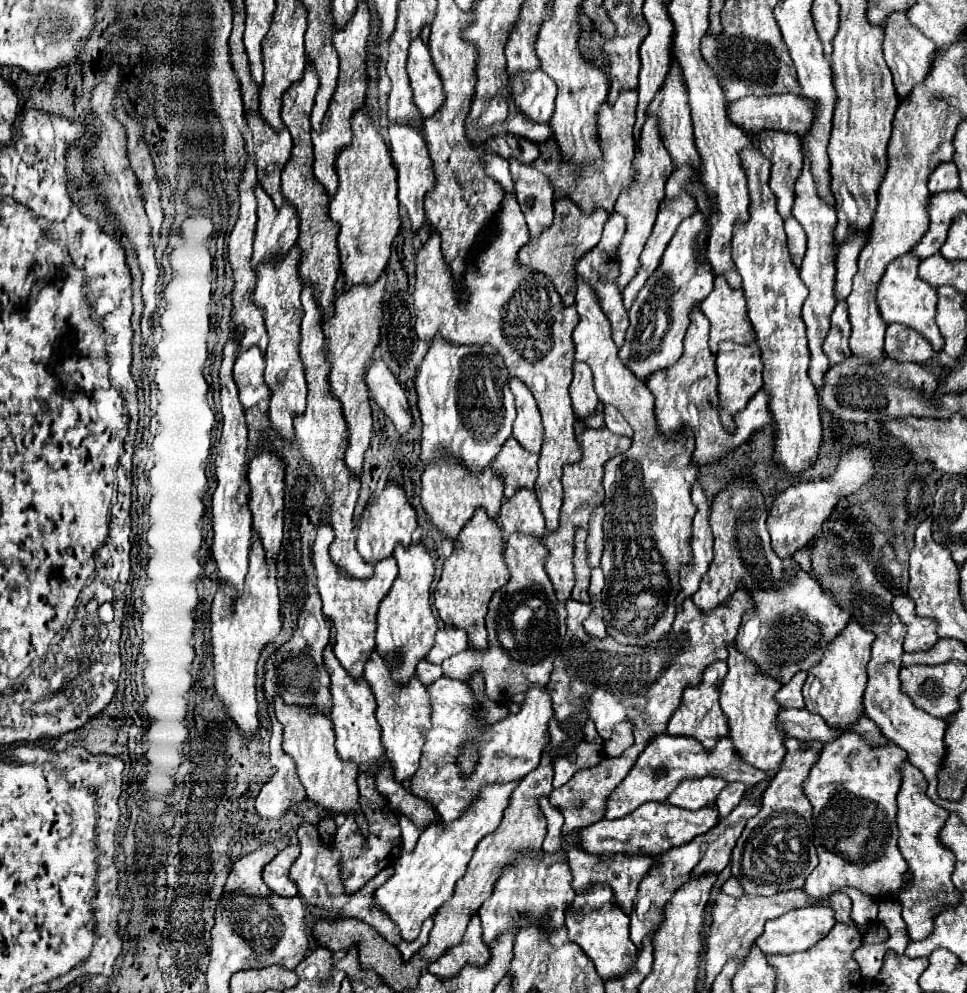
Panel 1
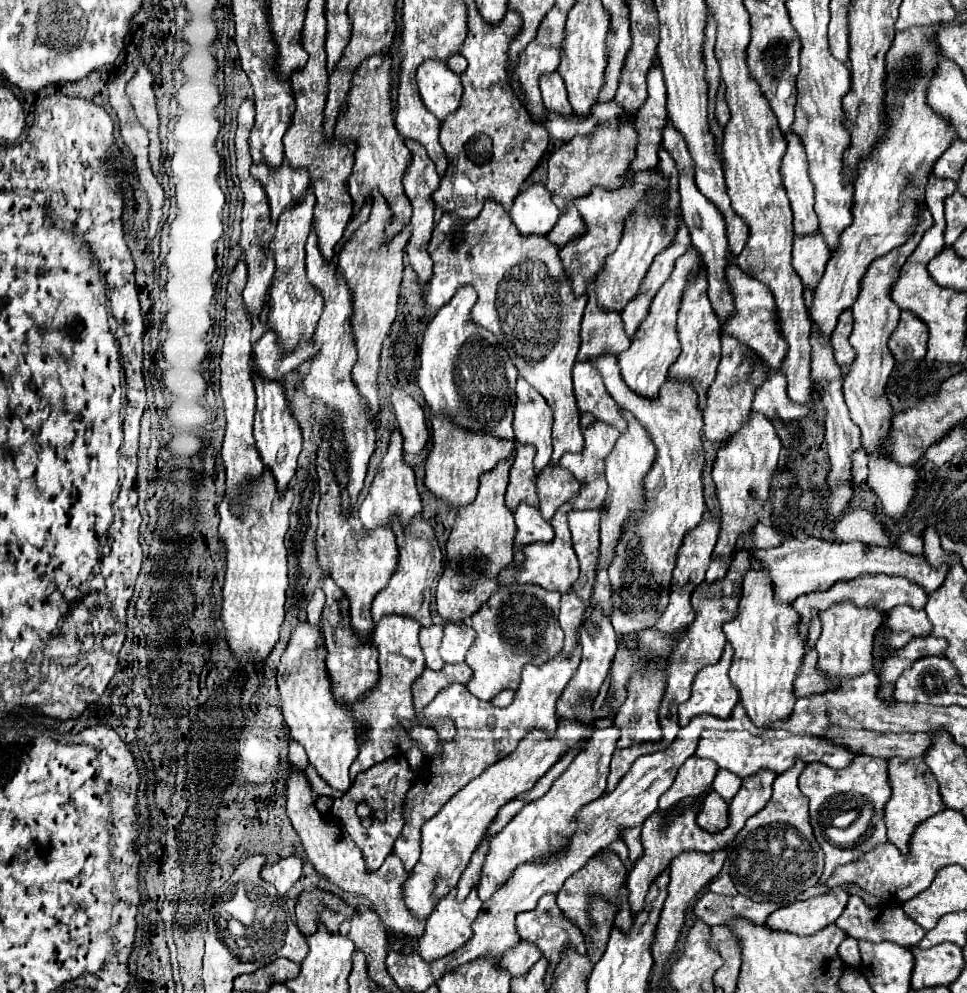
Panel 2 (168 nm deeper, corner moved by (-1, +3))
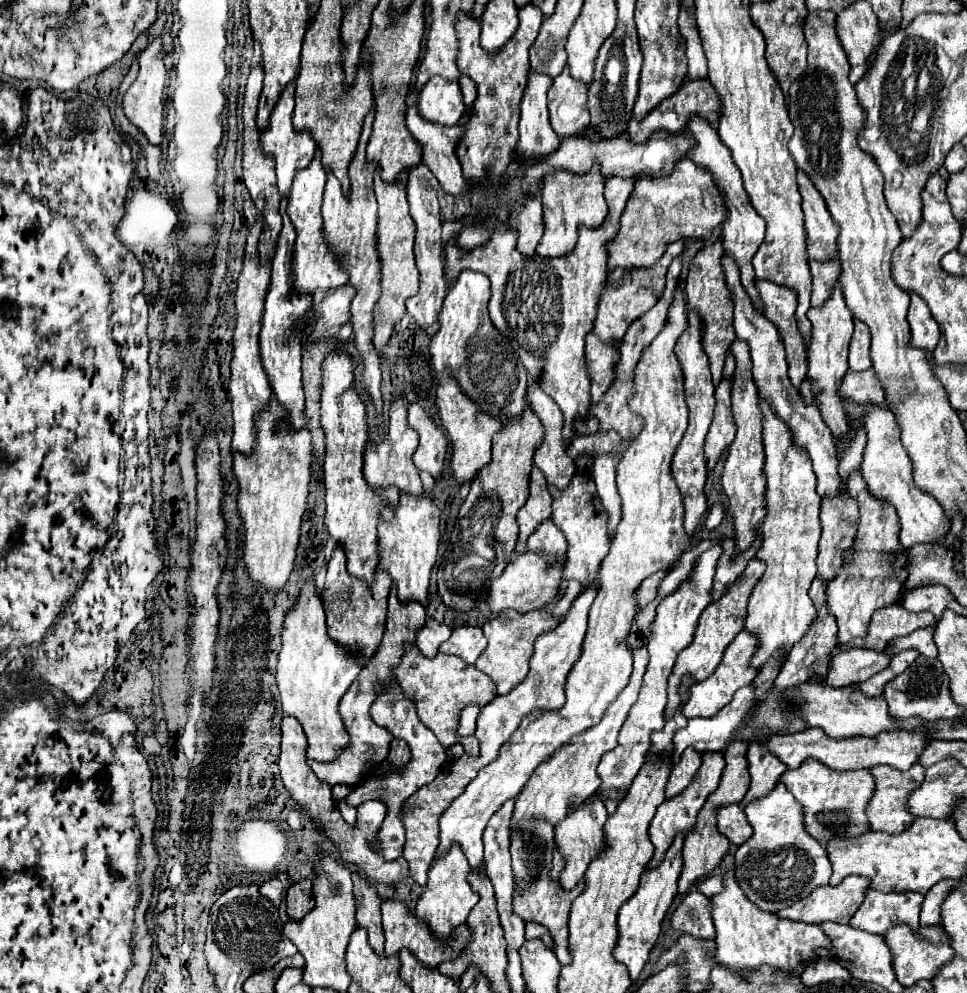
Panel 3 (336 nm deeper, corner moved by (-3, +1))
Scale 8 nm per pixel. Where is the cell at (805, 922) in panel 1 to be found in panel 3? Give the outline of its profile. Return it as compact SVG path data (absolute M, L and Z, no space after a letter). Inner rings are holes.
M848 876L838 886L816 888L810 896L794 902L792 906L776 914L780 918L804 924L822 924L822 922L848 924L848 920L858 910L866 890L868 890L866 878Z

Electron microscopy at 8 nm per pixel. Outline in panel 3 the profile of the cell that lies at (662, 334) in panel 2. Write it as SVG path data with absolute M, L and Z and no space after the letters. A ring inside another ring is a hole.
M676 288L668 308L668 322L652 344L642 352L634 370L634 394L628 406L634 414L644 418L642 432L622 454L616 466L616 484L622 498L622 520L612 538L612 548L598 572L598 594L590 606L588 632L582 644L578 662L566 680L566 704L558 712L536 710L528 714L508 744L502 746L496 762L484 766L478 776L466 786L458 800L454 800L440 816L440 844L436 858L446 854L452 844L458 844L472 868L482 862L482 834L492 814L520 790L534 774L536 766L554 756L554 750L570 744L570 740L602 720L602 714L618 698L632 674L632 652L626 646L626 634L636 616L634 590L644 578L658 570L668 570L680 554L692 548L690 538L682 526L682 496L672 480L670 462L676 446L680 444L688 426L688 408L684 402L682 368L676 358L674 346L686 332L686 308L682 292Z

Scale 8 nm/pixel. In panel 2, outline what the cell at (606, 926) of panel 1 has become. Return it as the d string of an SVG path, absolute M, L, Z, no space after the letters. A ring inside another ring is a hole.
M600 852L596 856L592 856L592 860L588 860L588 864L584 864L584 868L580 868L578 872L574 872L572 876L568 876L568 880L564 882L564 886L560 888L558 892L558 906L564 910L564 914L574 920L584 938L588 936L588 916L586 916L586 908L588 908L588 894L600 894L612 902L618 902L620 904L620 910L616 914L616 920L614 924L624 928L624 932L630 928L630 922L632 922L632 914L630 914L630 908L628 908L628 890L626 890L626 876L628 876L628 870L626 866L620 862L618 854L614 852Z

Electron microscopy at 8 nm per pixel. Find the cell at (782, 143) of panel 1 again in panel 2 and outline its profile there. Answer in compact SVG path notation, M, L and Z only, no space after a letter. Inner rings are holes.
M788 132L788 150L782 160L782 180L794 212L796 236L808 236L818 232L818 216L814 212L814 186L808 178L808 162L800 140Z

